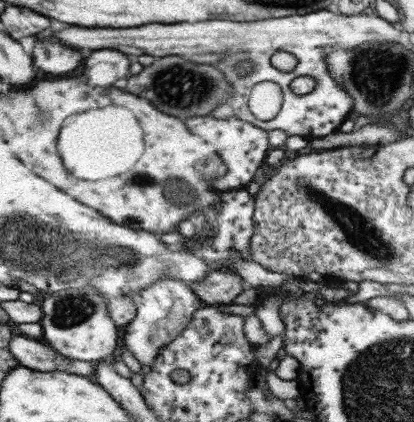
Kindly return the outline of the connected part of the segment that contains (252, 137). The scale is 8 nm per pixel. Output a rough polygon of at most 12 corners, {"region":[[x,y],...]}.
{"region":[[192,117],[188,129],[227,166],[215,188],[245,188],[267,131],[236,118]]}

